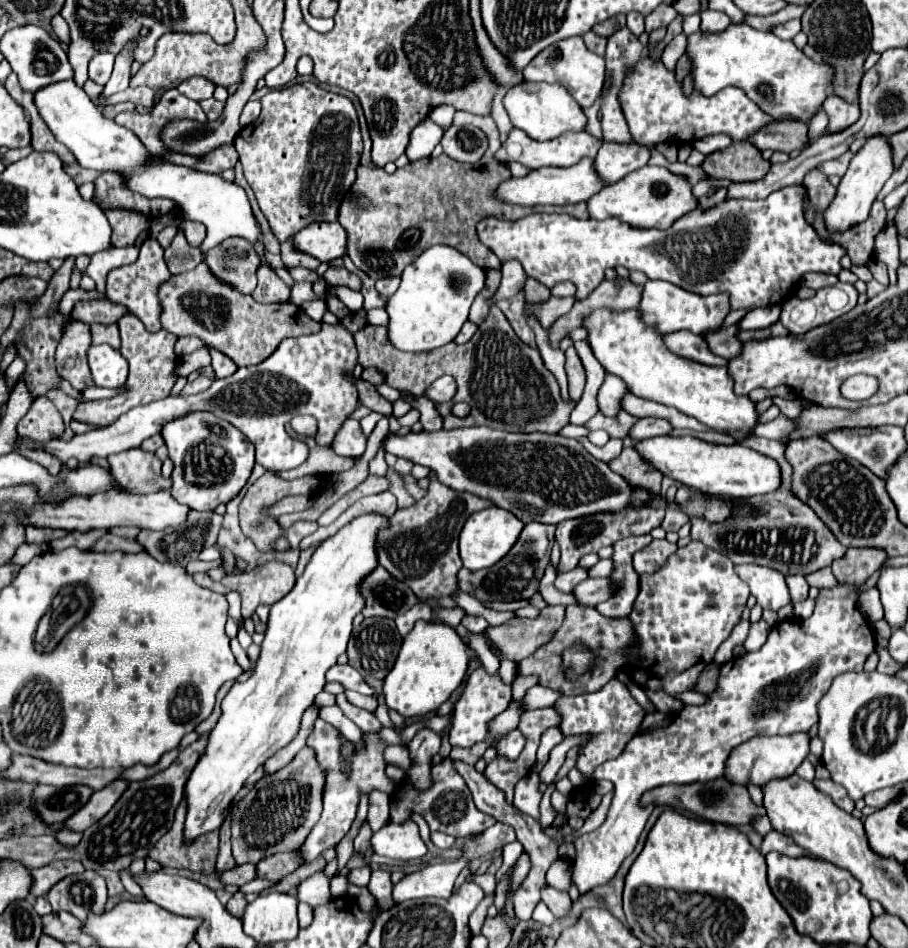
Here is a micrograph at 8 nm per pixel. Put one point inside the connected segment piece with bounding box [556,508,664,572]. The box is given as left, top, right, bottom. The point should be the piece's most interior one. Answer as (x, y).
(577, 537)

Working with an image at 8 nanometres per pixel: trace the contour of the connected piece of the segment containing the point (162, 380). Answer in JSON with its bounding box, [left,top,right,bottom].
[74,312,178,428]

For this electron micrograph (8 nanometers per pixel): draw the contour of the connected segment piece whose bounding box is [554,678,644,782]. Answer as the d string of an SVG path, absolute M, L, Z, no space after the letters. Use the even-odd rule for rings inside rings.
M612 678L606 686L602 686L598 692L592 692L592 694L562 696L556 700L554 706L556 706L556 710L560 710L560 730L564 732L564 736L582 734L582 732L596 734L594 740L582 744L578 764L576 764L576 768L582 774L586 774L590 778L590 782L592 782L594 768L610 758L616 758L622 752L622 748L626 746L626 742L636 734L636 730L644 718L644 710L630 696L628 688L618 678Z

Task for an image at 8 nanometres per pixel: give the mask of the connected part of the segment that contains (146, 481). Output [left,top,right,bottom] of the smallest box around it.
[108,448,170,494]

